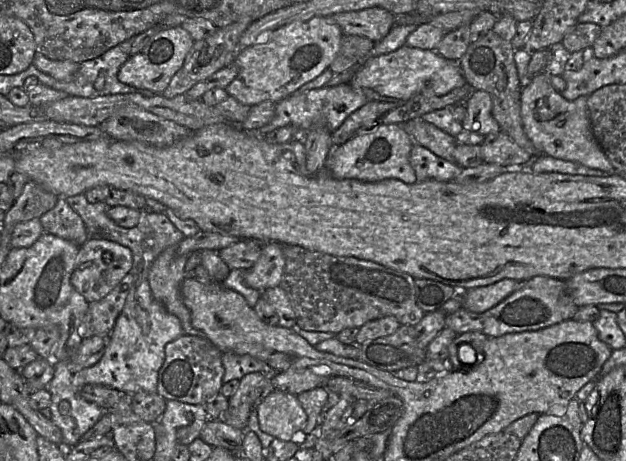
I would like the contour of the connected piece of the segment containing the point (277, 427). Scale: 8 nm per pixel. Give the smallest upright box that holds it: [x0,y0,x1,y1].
[257,390,307,441]

